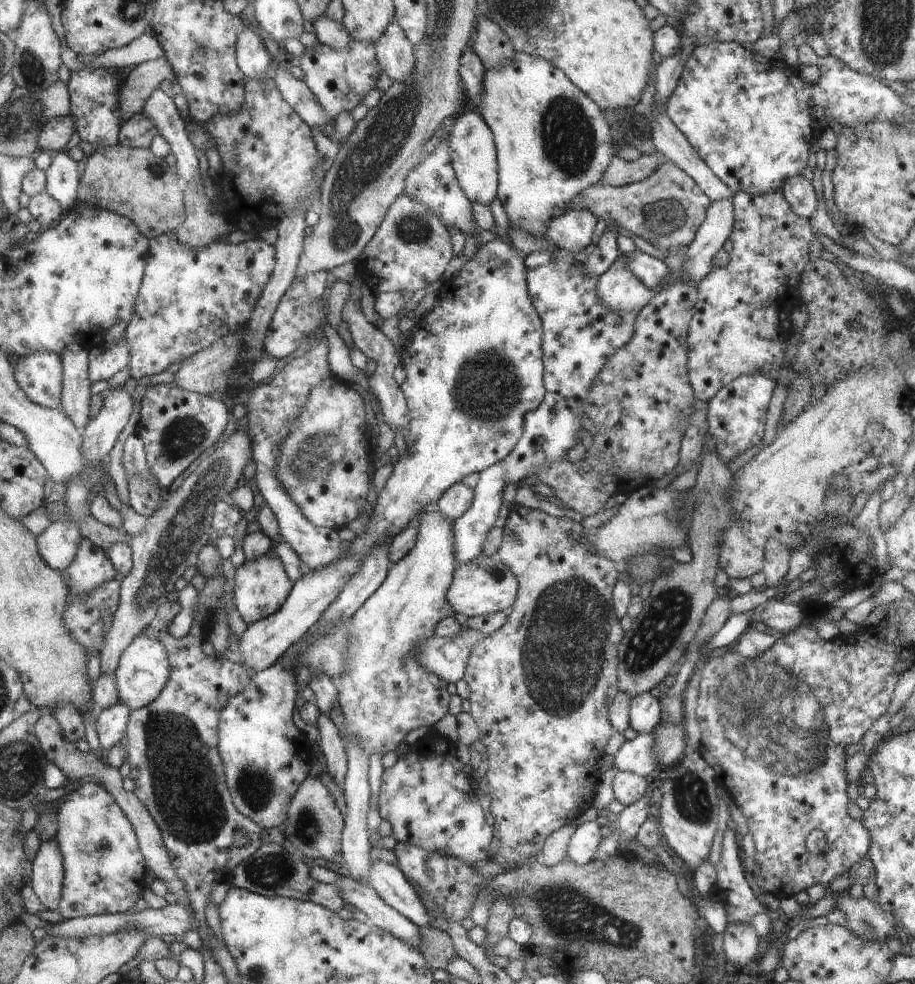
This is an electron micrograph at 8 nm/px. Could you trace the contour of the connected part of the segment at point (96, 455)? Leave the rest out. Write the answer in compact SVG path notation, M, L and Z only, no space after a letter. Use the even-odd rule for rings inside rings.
M110 387L102 394L104 405L92 424L84 431L82 452L90 464L100 464L120 440L120 434L134 414L134 398L127 390Z

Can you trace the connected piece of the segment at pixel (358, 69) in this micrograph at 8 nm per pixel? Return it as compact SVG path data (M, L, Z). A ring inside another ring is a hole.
M351 38L350 46L346 50L334 50L326 44L317 43L314 48L306 48L298 56L298 66L304 74L304 84L316 96L320 106L324 108L330 118L335 119L342 112L351 111L365 100L380 76L382 68L378 66L377 50L372 42L360 42Z

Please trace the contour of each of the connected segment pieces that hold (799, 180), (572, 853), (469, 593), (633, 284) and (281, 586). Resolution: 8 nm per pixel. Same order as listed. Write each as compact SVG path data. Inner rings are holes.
M798 174L796 178L788 178L782 184L781 192L798 216L810 218L814 214L816 206L818 206L818 198L816 198L811 181L804 175Z
M594 820L583 823L576 827L570 837L566 857L574 864L589 864L593 861L598 850L598 845L603 839L600 835L602 820Z
M480 553L476 558L464 564L457 564L453 575L453 584L446 594L446 600L455 613L468 617L492 615L498 612L509 612L514 602L517 602L520 583L516 575L499 557L499 553L485 555Z
M630 253L621 254L604 274L598 277L597 294L612 312L630 312L648 305L655 296L628 266Z
M272 552L258 556L254 560L246 560L239 569L234 570L233 579L237 582L237 608L248 626L251 622L261 621L277 613L288 600L294 583L289 578L281 559Z

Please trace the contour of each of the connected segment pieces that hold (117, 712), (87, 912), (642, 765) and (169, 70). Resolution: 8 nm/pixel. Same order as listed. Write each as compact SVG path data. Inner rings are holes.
M118 702L116 706L97 712L96 729L101 747L108 751L118 746L128 732L132 708L126 702Z
M86 783L63 800L57 836L65 855L66 880L60 912L66 919L132 910L146 892L149 864L129 815L102 784Z
M657 730L652 732L652 734L638 734L636 738L631 741L625 740L615 754L614 766L617 770L633 772L650 779L650 774L652 774L652 772L656 770L656 766L658 766L658 754L656 754L656 750L654 750L654 744L656 744L656 736L654 736L654 734L656 732Z
M166 56L136 67L129 75L121 92L124 120L129 121L136 114L142 113L158 87L167 81L172 83L175 79L174 69Z

